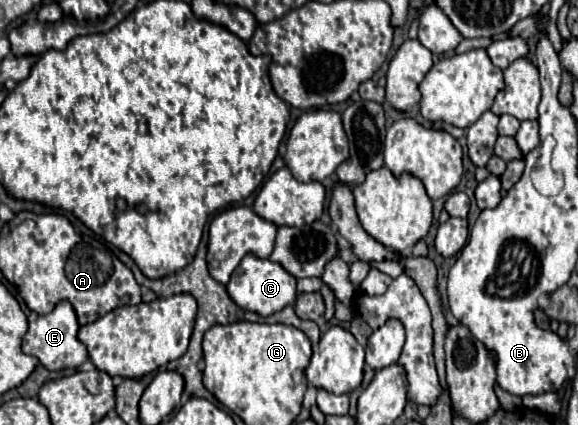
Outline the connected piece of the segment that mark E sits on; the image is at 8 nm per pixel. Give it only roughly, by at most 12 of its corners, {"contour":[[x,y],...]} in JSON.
{"contour":[[63,300],[29,324],[23,352],[47,370],[77,368],[87,348]]}

